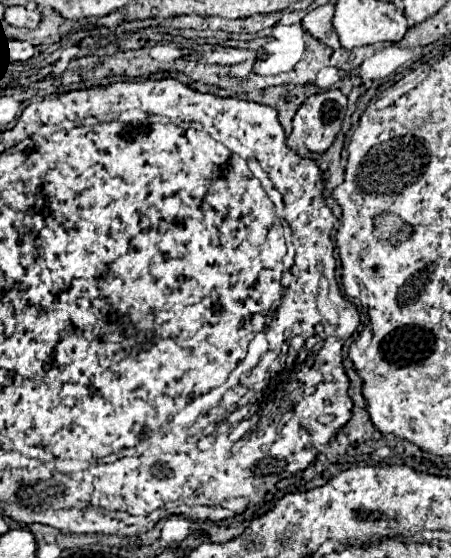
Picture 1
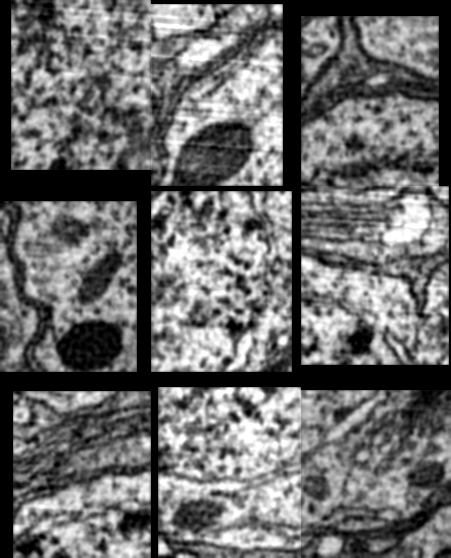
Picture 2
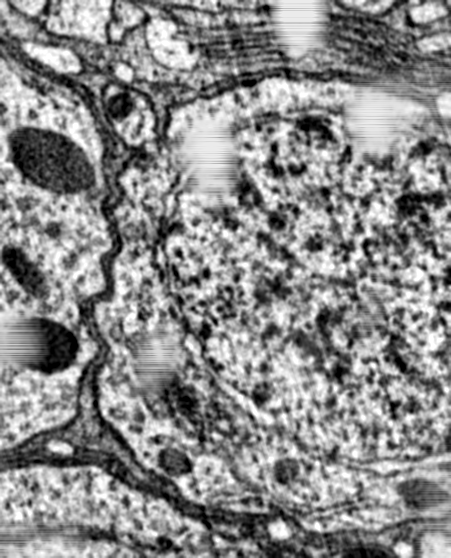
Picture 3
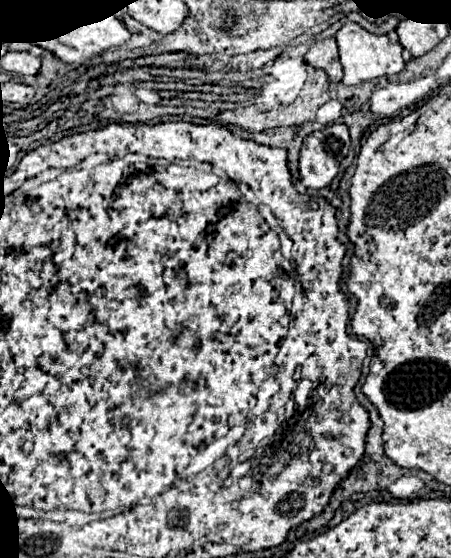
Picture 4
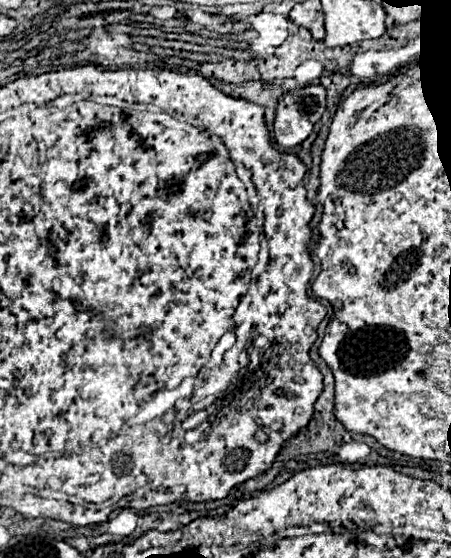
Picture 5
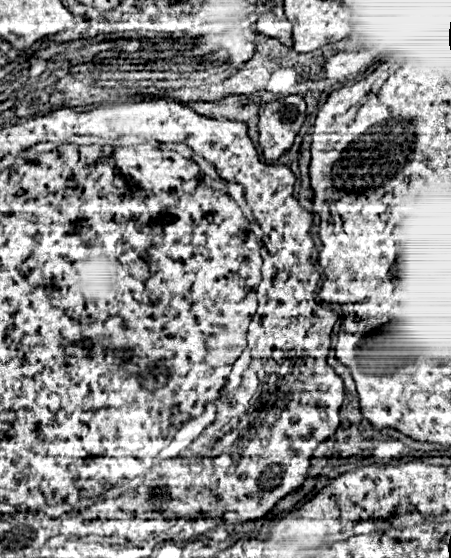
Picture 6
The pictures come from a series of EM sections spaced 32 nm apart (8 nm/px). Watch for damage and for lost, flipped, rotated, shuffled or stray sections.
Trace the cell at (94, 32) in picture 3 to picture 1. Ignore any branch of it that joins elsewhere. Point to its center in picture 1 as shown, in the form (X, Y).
(360, 21)

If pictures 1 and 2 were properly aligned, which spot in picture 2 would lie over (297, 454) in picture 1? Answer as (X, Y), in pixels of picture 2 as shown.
(450, 463)

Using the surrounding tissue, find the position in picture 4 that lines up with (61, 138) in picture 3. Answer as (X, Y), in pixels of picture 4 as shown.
(391, 178)

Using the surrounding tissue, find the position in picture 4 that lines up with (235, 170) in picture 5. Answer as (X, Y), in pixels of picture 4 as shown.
(265, 214)

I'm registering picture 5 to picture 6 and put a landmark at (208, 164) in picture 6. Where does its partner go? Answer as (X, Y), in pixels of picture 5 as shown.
(222, 140)

